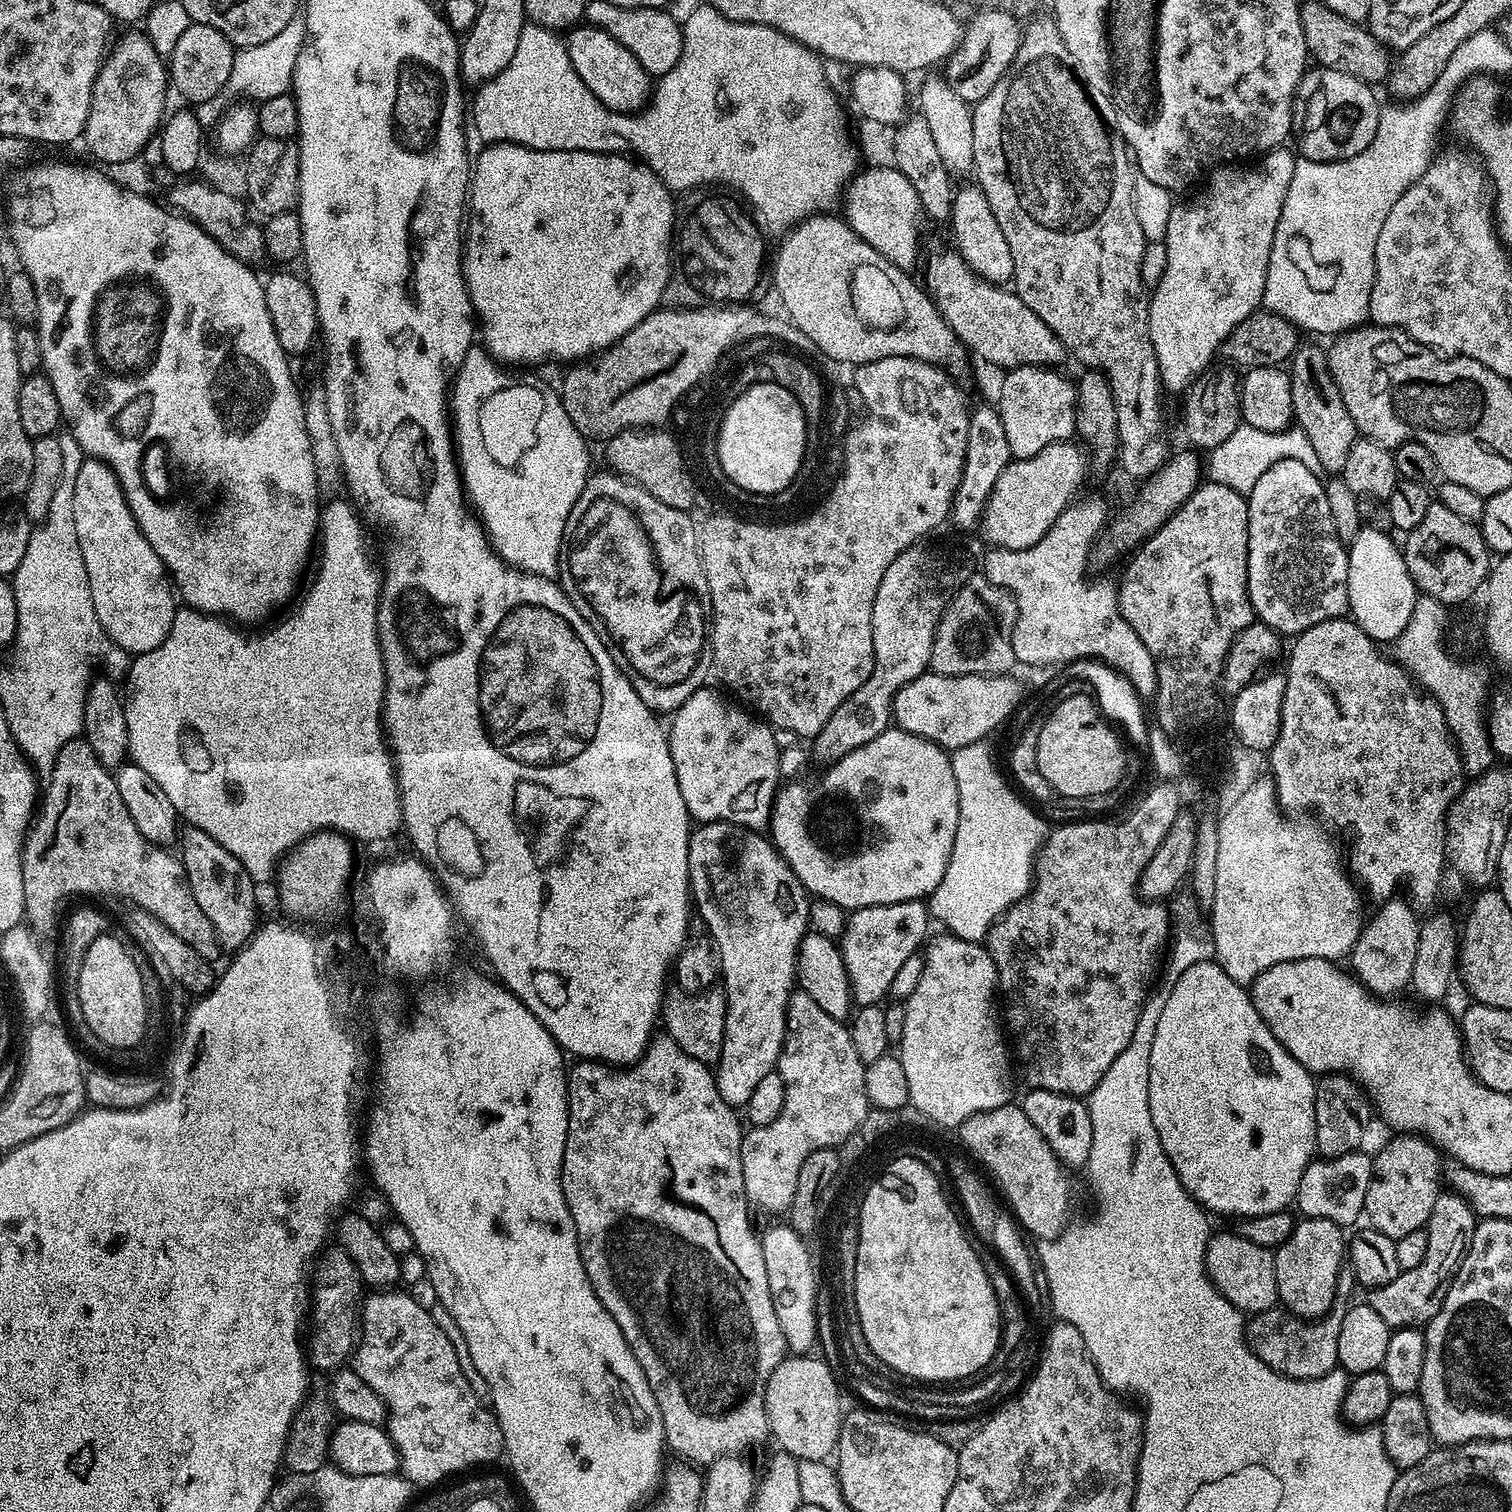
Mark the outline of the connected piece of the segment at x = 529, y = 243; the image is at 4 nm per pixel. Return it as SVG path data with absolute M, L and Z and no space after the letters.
M492 142L492 143L489 143L489 144L488 144L488 145L487 145L487 147L485 147L485 148L488 148L488 149L486 149L486 150L485 150L485 152L484 152L484 153L482 153L482 154L481 154L481 156L480 156L480 157L478 157L478 158L477 158L477 160L476 160L476 157L475 157L475 160L474 160L474 167L473 167L473 168L472 168L472 169L471 169L471 172L470 172L470 191L469 191L469 193L468 193L468 195L467 195L467 197L466 197L466 235L465 235L465 236L464 236L464 237L463 237L463 240L462 240L462 267L463 267L463 269L464 269L464 284L465 284L465 285L466 285L466 286L467 286L467 288L468 288L468 297L469 297L469 298L470 298L470 302L471 302L471 303L472 303L472 311L473 311L473 313L474 313L474 316L475 316L475 319L476 319L476 320L477 320L477 321L478 321L478 336L479 336L479 339L480 339L480 336L481 336L481 338L482 338L482 339L484 339L484 341L482 341L482 344L483 344L483 347L484 347L484 348L485 348L485 349L486 349L486 351L487 351L487 353L488 353L488 355L489 355L489 356L491 356L491 357L492 357L492 359L493 359L493 360L495 360L495 361L497 361L497 362L499 362L499 363L501 363L501 364L503 364L503 365L505 365L505 366L516 366L516 365L512 365L512 364L544 364L544 363L546 363L546 362L547 362L547 360L568 360L568 361L567 361L567 362L579 362L579 361L581 361L581 360L583 360L583 359L585 359L585 358L592 358L592 357L595 357L595 356L596 356L596 355L597 355L597 354L599 354L599 353L601 353L601 352L603 352L603 351L604 351L604 349L606 349L606 348L609 348L609 346L611 346L611 344L617 344L617 342L619 342L619 341L620 341L620 340L621 340L621 339L622 339L622 338L623 338L623 337L624 337L624 335L625 335L625 334L627 334L627 332L629 332L629 331L630 331L630 330L634 330L634 326L638 326L638 322L642 322L642 321L643 321L643 320L644 320L644 319L646 319L646 317L647 317L647 316L648 316L648 315L649 315L649 314L650 314L650 313L652 313L652 312L655 312L655 311L657 311L657 309L659 309L659 308L660 308L660 307L661 307L661 304L662 304L662 301L663 301L663 299L664 299L664 291L665 291L665 290L666 290L666 286L667 286L667 285L668 285L668 280L669 280L669 279L670 279L670 277L672 277L672 266L673 266L673 263L674 263L674 204L673 204L673 208L672 208L672 199L674 199L674 196L673 196L673 193L672 193L672 192L671 192L671 191L670 191L670 190L669 190L669 189L668 189L668 188L667 188L667 186L666 186L666 185L664 185L664 183L662 183L662 182L661 182L661 180L660 180L660 179L658 179L658 177L657 177L657 176L655 176L655 174L654 174L654 173L653 173L653 172L651 172L651 170L650 170L650 169L648 169L648 168L647 168L647 166L646 166L646 165L644 165L644 163L642 163L642 162L637 162L637 161L636 161L636 160L635 160L635 159L632 159L632 158L629 158L629 157L628 157L628 156L627 156L627 155L624 155L624 154L617 154L617 153L615 153L615 152L583 152L583 151L582 151L582 150L534 150L534 149L533 149L533 148L527 148L527 147L526 147L526 146L522 146L522 145L521 145L521 144L510 144L510 143L507 143L507 142Z

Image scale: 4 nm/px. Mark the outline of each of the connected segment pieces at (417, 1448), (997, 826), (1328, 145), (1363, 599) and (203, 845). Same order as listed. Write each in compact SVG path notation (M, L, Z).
M372 1290L362 1300L362 1311L358 1316L358 1343L350 1357L350 1364L362 1381L378 1394L387 1408L386 1431L400 1455L399 1471L412 1486L436 1484L463 1468L475 1464L488 1464L501 1459L504 1439L500 1423L485 1401L470 1390L462 1366L458 1366L458 1354L450 1346L450 1338L442 1334L438 1322L434 1322L431 1311L423 1308L412 1296L398 1290Z
M970 744L951 753L958 782L958 834L946 874L926 900L933 921L941 920L951 935L973 942L983 941L993 922L1028 895L1034 883L1034 857L1046 835L1043 818L1032 813L1031 803L1023 804L1012 793L1013 785L1000 777L986 745Z
M1313 67L1305 71L1300 85L1296 88L1296 100L1304 105L1299 105L1298 119L1294 124L1294 141L1300 147L1299 155L1305 160L1314 162L1334 162L1354 158L1354 154L1362 154L1370 142L1374 142L1374 130L1378 130L1378 118L1382 107L1381 101L1376 101L1373 85L1364 83L1363 80L1354 78L1350 74L1342 74L1342 70Z
M1364 526L1347 545L1350 616L1370 639L1377 642L1395 642L1400 637L1410 622L1418 597L1416 583L1406 570L1404 553L1392 538L1389 533Z
M184 826L178 832L178 859L184 866L184 875L188 878L188 885L194 894L194 902L202 909L202 914L210 918L210 926L214 926L216 937L220 940L221 949L235 954L255 936L258 929L256 920L256 888L257 881L250 878L250 874L226 850L226 846L218 846L206 830L198 830L191 826Z

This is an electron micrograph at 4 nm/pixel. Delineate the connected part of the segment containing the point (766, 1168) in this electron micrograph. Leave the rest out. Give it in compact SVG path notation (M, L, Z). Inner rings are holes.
M793 991L788 999L786 1034L778 1065L780 1077L786 1086L786 1102L782 1106L782 1114L778 1114L778 1118L766 1126L749 1127L740 1142L744 1189L749 1205L755 1211L757 1208L760 1212L787 1213L794 1202L794 1186L798 1182L798 1170L802 1170L802 1162L806 1162L806 1158L814 1154L814 1150L836 1148L857 1132L870 1109L865 1067L854 1050L854 1042L850 1042L848 1028L841 1021L830 1018L830 1014L826 1014L826 1010L822 1010L822 1006L818 1006L818 1002L810 998L810 994Z

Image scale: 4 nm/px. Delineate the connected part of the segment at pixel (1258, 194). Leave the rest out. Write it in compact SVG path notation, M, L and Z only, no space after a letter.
M1287 147L1273 148L1272 151L1263 153L1262 159L1253 168L1240 168L1244 166L1220 166L1211 173L1212 181L1197 194L1193 200L1184 200L1173 203L1170 210L1170 222L1166 226L1166 234L1162 243L1166 246L1166 270L1162 278L1151 289L1148 302L1148 329L1150 342L1154 346L1154 354L1158 358L1160 383L1165 389L1172 392L1183 393L1209 367L1208 364L1219 353L1221 344L1251 312L1257 311L1264 302L1264 287L1266 286L1266 270L1270 266L1270 250L1274 246L1274 230L1278 226L1278 218L1282 214L1282 202L1286 198L1286 190L1290 190L1290 178L1294 178L1294 166L1297 162L1295 155L1287 152Z

